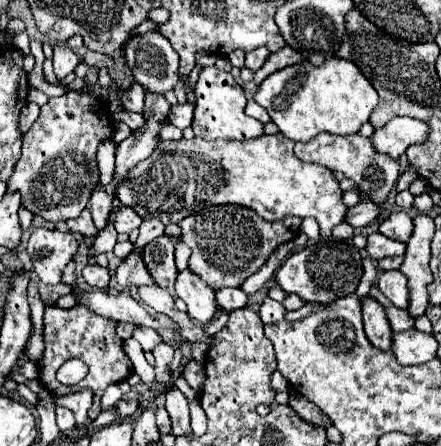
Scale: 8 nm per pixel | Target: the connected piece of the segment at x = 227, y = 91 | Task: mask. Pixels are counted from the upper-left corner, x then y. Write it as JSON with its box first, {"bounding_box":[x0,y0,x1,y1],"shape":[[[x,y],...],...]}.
{"bounding_box":[193,68,263,140],"shape":[[[203,68],[199,74],[199,80],[193,88],[195,92],[195,112],[193,112],[193,132],[195,136],[203,140],[249,140],[263,134],[263,124],[255,118],[245,116],[245,94],[243,88],[235,82],[235,78],[229,72],[223,72],[219,68]]]}

